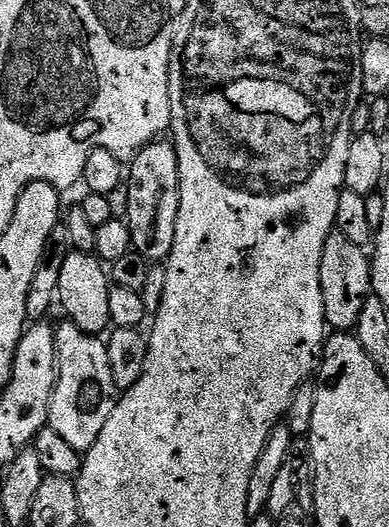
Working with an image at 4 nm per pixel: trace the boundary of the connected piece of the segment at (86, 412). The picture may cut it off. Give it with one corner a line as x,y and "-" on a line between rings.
64,322
56,328
56,385
48,411
48,424
58,430
64,441
70,442
81,454
89,452
106,426
106,418
114,410
118,393
110,375
110,358
106,358
106,343
100,336
91,336
78,326

